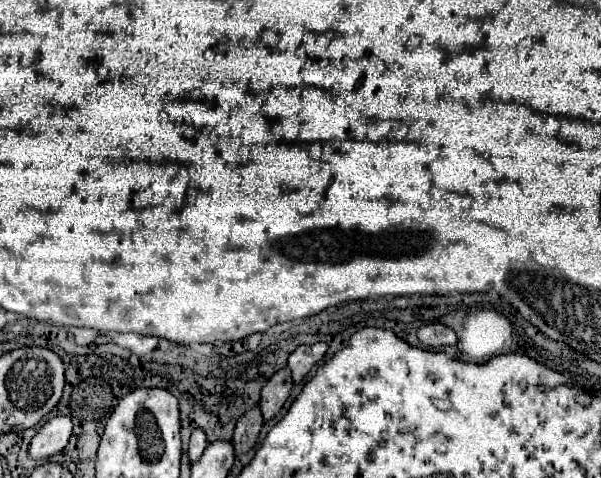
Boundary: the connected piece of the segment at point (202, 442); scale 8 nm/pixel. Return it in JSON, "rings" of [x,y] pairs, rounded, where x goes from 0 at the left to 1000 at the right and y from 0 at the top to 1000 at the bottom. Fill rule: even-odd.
{"rings":[[[324,895],[321,908],[318,908],[318,925],[314,925],[314,958],[318,958],[318,967],[331,962],[334,946],[341,941],[341,933],[344,933],[341,904],[334,895]]]}

